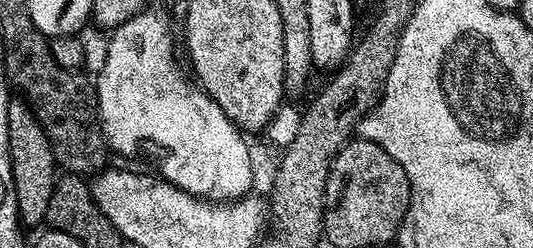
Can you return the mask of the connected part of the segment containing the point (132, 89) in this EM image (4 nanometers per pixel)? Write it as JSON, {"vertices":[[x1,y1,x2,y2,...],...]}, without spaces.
{"vertices":[[115,30,110,33,111,41,107,44,107,57,103,60,103,69,99,72,99,80,94,81,95,103,99,105,99,125,103,127,103,139,106,147,115,152,120,152,123,156,144,156,149,163,155,164,154,171,164,180,168,180,173,186,185,190,194,196,204,197,212,202,230,202,246,196,252,191,251,188,251,152,247,149,244,133,235,127,229,117,207,97,207,93,202,88,196,86,190,79,183,77,183,72,179,69,179,64,175,61,175,56,170,52,171,36,167,32,127,32,131,30]]}

